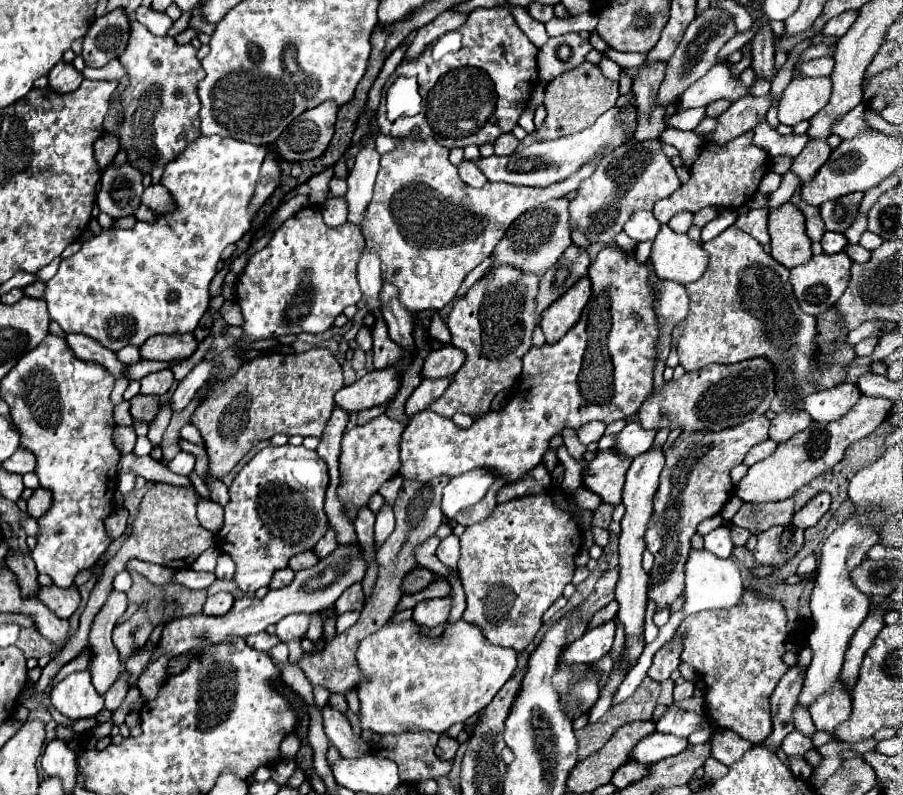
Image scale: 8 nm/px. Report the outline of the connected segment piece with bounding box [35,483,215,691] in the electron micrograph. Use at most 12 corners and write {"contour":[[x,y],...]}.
{"contour":[[155,483],[133,533],[105,565],[77,633],[35,683],[45,691],[87,645],[113,577],[129,559],[189,569],[215,545],[195,487]]}

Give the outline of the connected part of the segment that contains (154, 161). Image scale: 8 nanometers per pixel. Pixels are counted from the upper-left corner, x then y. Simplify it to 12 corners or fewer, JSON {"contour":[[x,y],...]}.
{"contour":[[131,19],[121,147],[141,173],[201,135],[193,45]]}

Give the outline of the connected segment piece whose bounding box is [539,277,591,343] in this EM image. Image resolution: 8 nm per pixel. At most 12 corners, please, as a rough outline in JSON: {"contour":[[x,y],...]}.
{"contour":[[581,277],[541,313],[547,341],[559,341],[589,301]]}

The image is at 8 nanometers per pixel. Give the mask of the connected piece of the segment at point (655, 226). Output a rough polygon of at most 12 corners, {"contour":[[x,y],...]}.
{"contour":[[635,211],[623,225],[633,241],[653,241],[659,221],[651,211]]}

